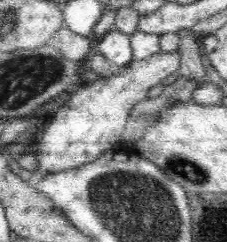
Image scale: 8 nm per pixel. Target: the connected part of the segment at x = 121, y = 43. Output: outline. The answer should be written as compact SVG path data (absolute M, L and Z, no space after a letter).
M112 28L101 39L94 41L93 53L103 54L108 61L122 68L134 61L130 39L130 35Z

